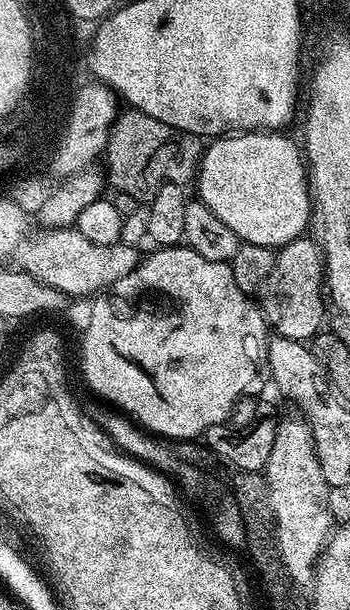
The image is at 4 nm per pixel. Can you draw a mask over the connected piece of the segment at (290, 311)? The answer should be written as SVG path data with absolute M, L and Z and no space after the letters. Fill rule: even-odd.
M301 237L276 251L274 270L261 285L258 306L275 334L301 341L311 340L321 330L326 307L326 272L324 256L317 240ZM309 238L309 239L308 239Z

